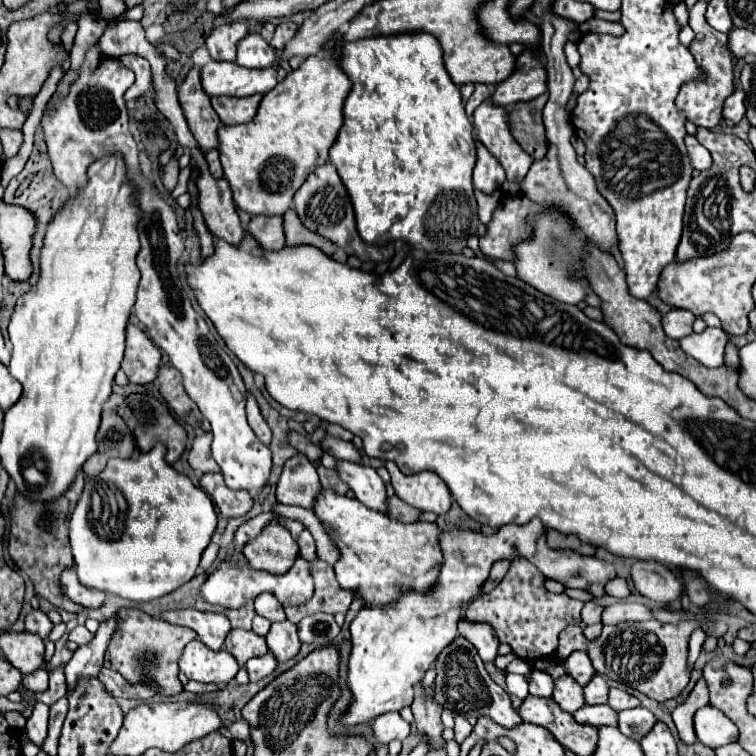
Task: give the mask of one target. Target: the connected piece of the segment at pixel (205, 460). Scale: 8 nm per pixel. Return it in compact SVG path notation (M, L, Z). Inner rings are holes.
M202 432L194 438L190 454L188 454L188 464L198 472L198 474L206 474L206 472L220 472L216 460L212 458L210 452L210 444L212 444L212 434L210 432Z

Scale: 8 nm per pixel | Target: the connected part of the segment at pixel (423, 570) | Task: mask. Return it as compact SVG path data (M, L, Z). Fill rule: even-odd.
M322 488L316 496L314 512L326 532L334 530L334 544L340 552L336 580L342 588L352 588L356 596L372 606L392 604L402 590L428 592L438 578L442 566L442 550L438 544L440 530L432 522L404 524L362 506L362 502L340 496L330 488Z

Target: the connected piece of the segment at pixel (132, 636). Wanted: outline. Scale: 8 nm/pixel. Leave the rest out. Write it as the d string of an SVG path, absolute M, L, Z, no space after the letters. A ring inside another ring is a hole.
M122 608L118 610L118 632L110 640L106 660L110 662L110 668L122 674L128 682L136 684L142 680L154 680L164 696L176 696L182 692L182 682L178 680L178 660L184 646L194 638L196 634L190 628L168 624L136 608Z

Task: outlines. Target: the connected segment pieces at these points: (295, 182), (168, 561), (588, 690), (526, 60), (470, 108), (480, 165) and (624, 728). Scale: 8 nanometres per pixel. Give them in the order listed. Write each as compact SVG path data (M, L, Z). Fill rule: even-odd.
M324 50L324 60L318 60L318 56L306 58L298 70L290 72L286 80L278 82L276 88L270 90L262 98L258 114L254 116L252 122L236 124L236 126L222 126L218 130L218 140L220 140L218 150L220 150L220 160L224 166L224 176L230 182L234 202L240 210L248 214L268 214L268 216L284 214L292 206L292 198L296 190L302 186L304 178L312 170L316 170L316 166L322 166L328 160L328 150L334 146L338 130L342 126L342 104L352 86L350 80L344 78L344 72L338 66L338 60L334 58L338 58L338 54L332 50ZM272 158L290 162L292 166L292 174L282 186L274 186L272 182L268 182L268 178L262 178L264 164Z
M158 444L150 452L140 454L136 460L112 458L96 478L86 482L88 492L82 492L70 520L70 544L76 572L86 588L110 592L134 602L148 602L174 592L194 578L202 552L210 544L216 530L218 516L212 500L200 488L196 488L188 476L178 474L164 460L164 454L166 448ZM102 500L108 502L108 518L96 516L92 510L92 502Z
M596 674L594 680L584 688L586 704L606 704L608 690L610 690L610 686L606 684L606 680L600 674Z
M524 50L518 56L514 74L498 84L492 102L498 106L510 106L516 102L532 100L544 92L546 92L546 68L542 56L540 52L530 54L530 50Z
M476 84L474 94L472 94L472 96L470 96L470 100L466 102L466 114L468 114L468 118L472 118L472 112L476 110L476 106L478 106L478 104L482 104L488 96L490 96L488 88L486 88L484 84Z
M476 140L476 154L478 154L478 160L474 166L474 186L484 194L492 194L502 186L502 182L506 180L506 174L500 162L494 160L494 156L486 148L482 148L478 140Z
M638 706L638 708L618 712L618 722L620 722L618 728L622 734L626 734L632 740L642 740L658 720L650 710Z

